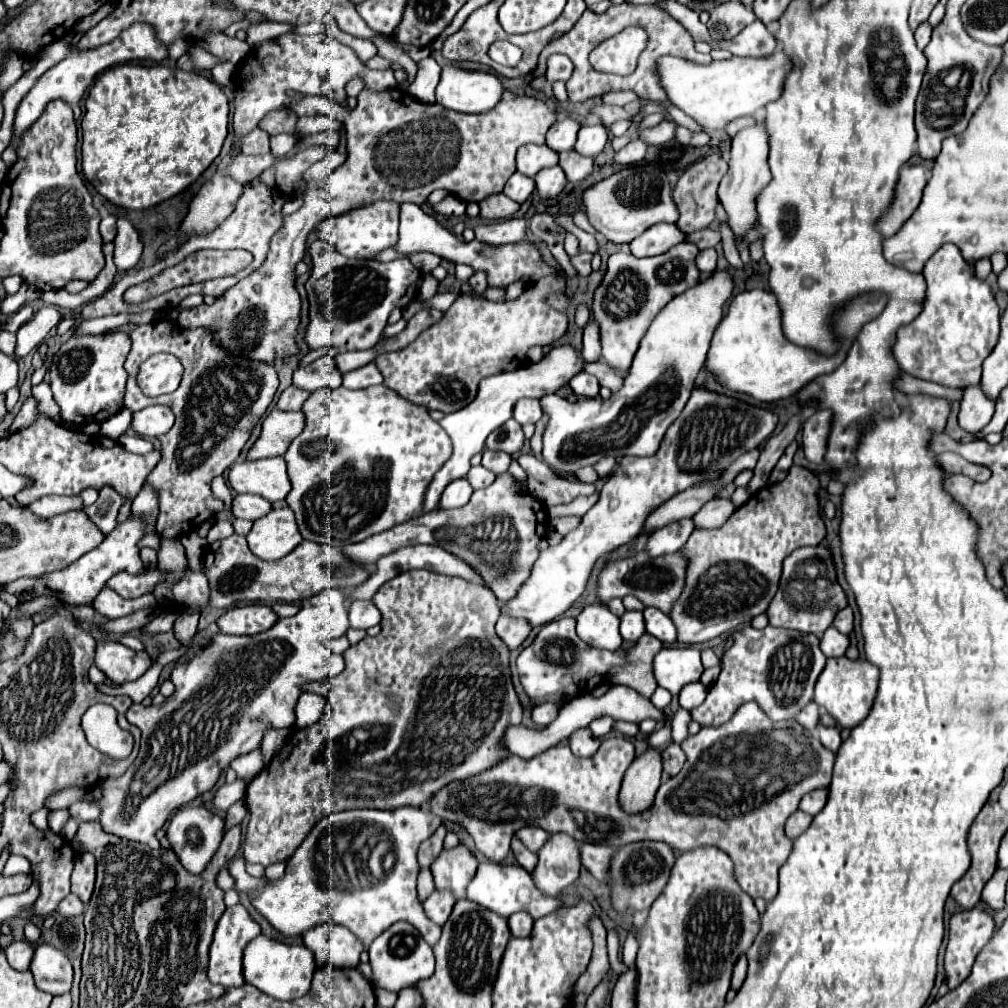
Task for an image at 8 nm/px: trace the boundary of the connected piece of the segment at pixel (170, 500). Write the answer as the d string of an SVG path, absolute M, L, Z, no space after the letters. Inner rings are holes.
M157 322L145 324L131 332L133 348L127 356L127 378L123 404L132 412L149 404L165 404L175 414L175 426L161 436L161 460L147 476L159 492L157 532L161 538L175 538L197 530L207 518L215 516L225 504L211 496L211 480L229 468L251 436L255 422L271 404L279 386L273 366L253 360L235 360L213 344L209 330L181 330L177 324ZM159 352L177 356L185 368L183 380L173 394L149 398L137 384L141 363Z

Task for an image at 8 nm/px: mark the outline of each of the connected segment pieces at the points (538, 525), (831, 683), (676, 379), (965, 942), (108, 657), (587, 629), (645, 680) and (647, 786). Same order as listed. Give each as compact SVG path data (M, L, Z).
M505 472L497 476L489 488L475 490L471 500L461 508L433 510L419 518L397 524L391 530L379 532L377 536L371 536L363 542L343 546L341 550L351 562L371 568L381 556L397 552L397 548L407 548L409 544L439 544L479 570L499 602L507 602L529 578L531 566L539 556L539 542L545 538L545 532L547 510L527 492L519 492L515 488L515 478Z
M845 656L829 658L825 670L815 684L815 702L823 706L841 728L855 728L871 712L877 696L877 686L879 668L869 664L867 660L849 660Z
M713 272L713 276L695 288L675 296L653 320L645 338L639 344L639 350L629 368L629 376L623 380L621 390L613 392L609 400L601 398L579 398L579 402L569 402L557 394L547 394L540 399L543 412L549 414L549 424L543 434L543 460L549 468L565 474L573 474L579 468L595 466L603 456L613 456L621 460L623 456L653 456L659 450L659 444L667 428L679 418L685 402L691 396L693 382L703 368L711 336L723 316L723 304L731 298L733 280L727 272Z
M979 902L973 910L953 914L953 918L949 922L949 930L951 930L949 942L947 942L947 950L945 950L945 982L947 982L949 990L953 990L969 976L977 954L981 952L981 948L985 948L985 944L989 944L997 926L995 926L995 920L993 920L991 912L987 910L985 902Z
M99 642L95 652L95 666L113 682L113 684L125 684L131 680L137 680L151 668L153 660L151 656L141 650L133 652L131 648L125 648L119 642Z
M589 604L577 616L577 636L601 650L619 650L621 634L619 634L619 618L603 604Z
M643 634L627 654L629 666L613 668L609 672L609 682L623 684L627 688L637 690L645 698L651 698L657 688L657 682L653 676L653 658L661 648L663 644L655 636Z
M645 750L633 760L621 784L621 806L627 812L641 812L653 804L655 792L661 784L663 758L659 750Z

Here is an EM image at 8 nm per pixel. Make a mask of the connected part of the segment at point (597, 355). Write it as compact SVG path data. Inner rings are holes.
M591 322L587 324L587 328L583 330L583 346L581 346L581 356L585 358L585 362L597 362L601 360L601 348L599 348L599 330L597 326Z

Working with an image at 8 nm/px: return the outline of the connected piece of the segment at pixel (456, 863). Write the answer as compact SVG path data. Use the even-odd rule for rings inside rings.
M457 846L453 850L443 850L431 864L431 872L437 890L449 890L457 900L461 900L465 898L467 884L477 872L477 860L465 846Z

